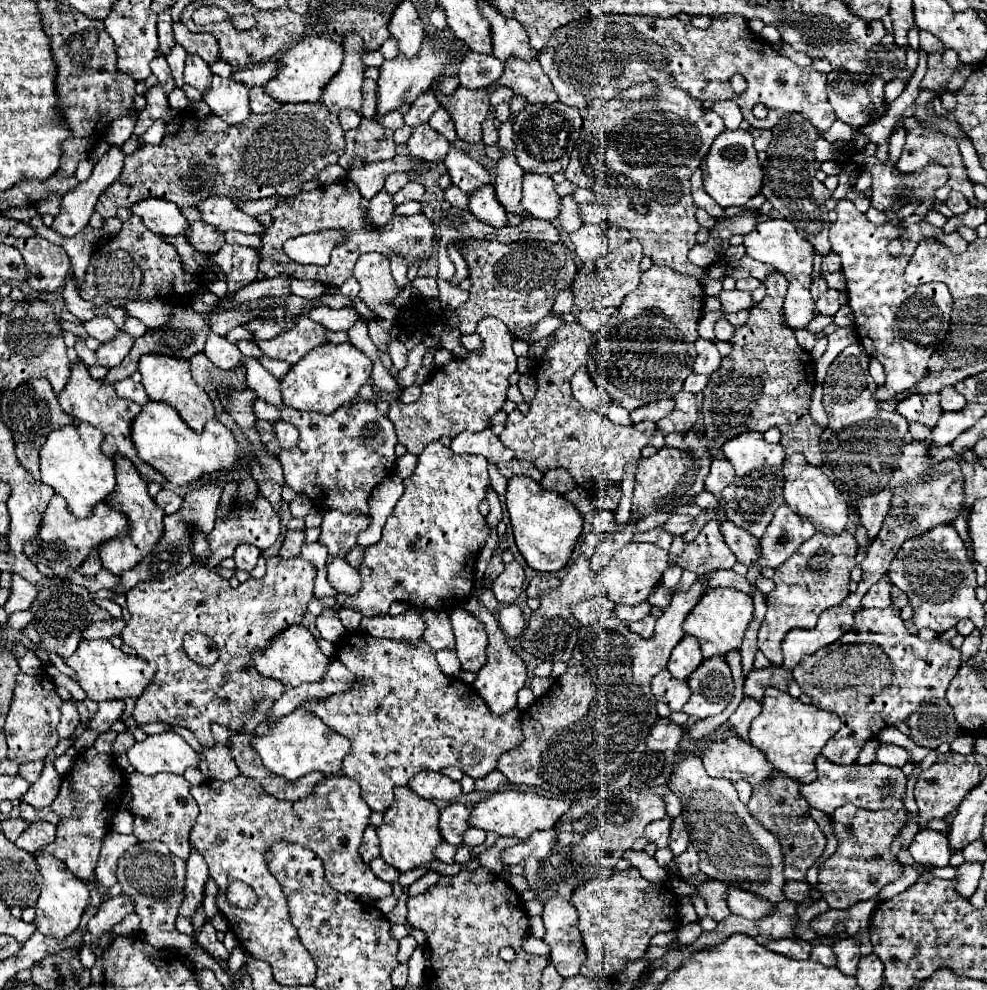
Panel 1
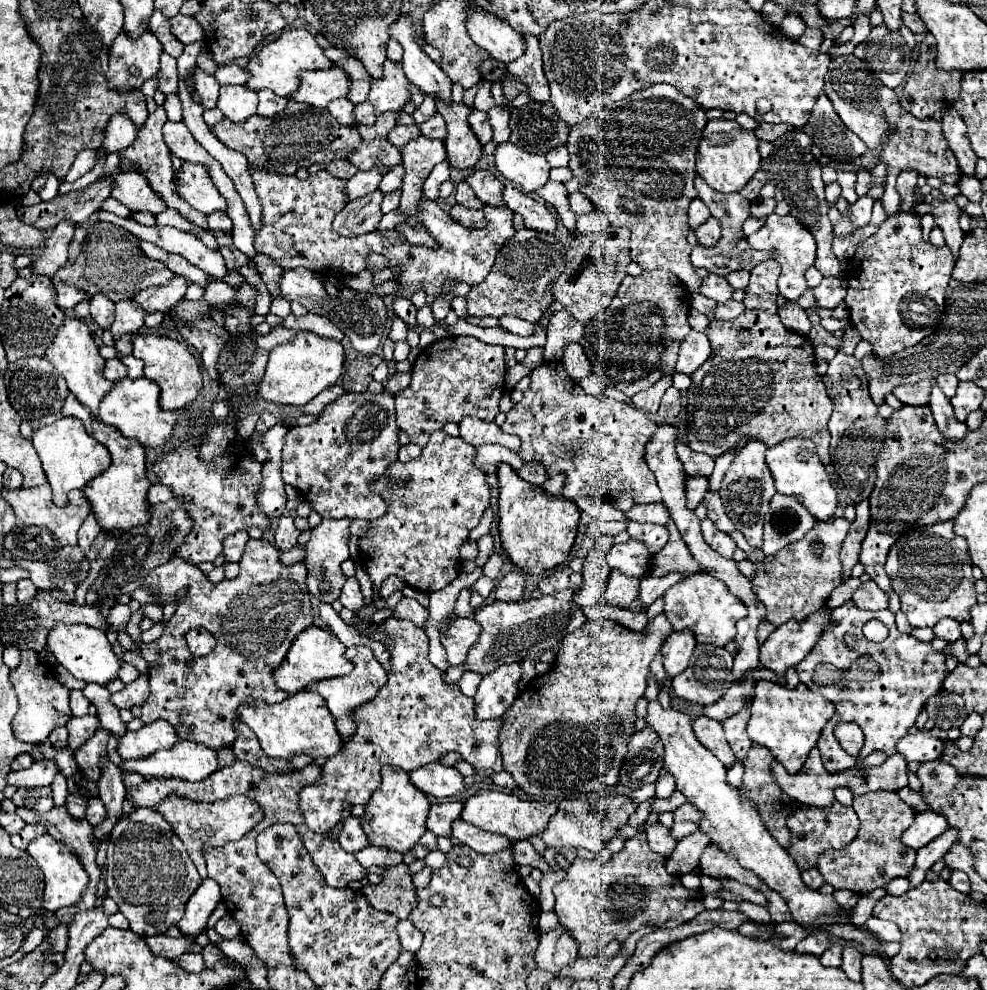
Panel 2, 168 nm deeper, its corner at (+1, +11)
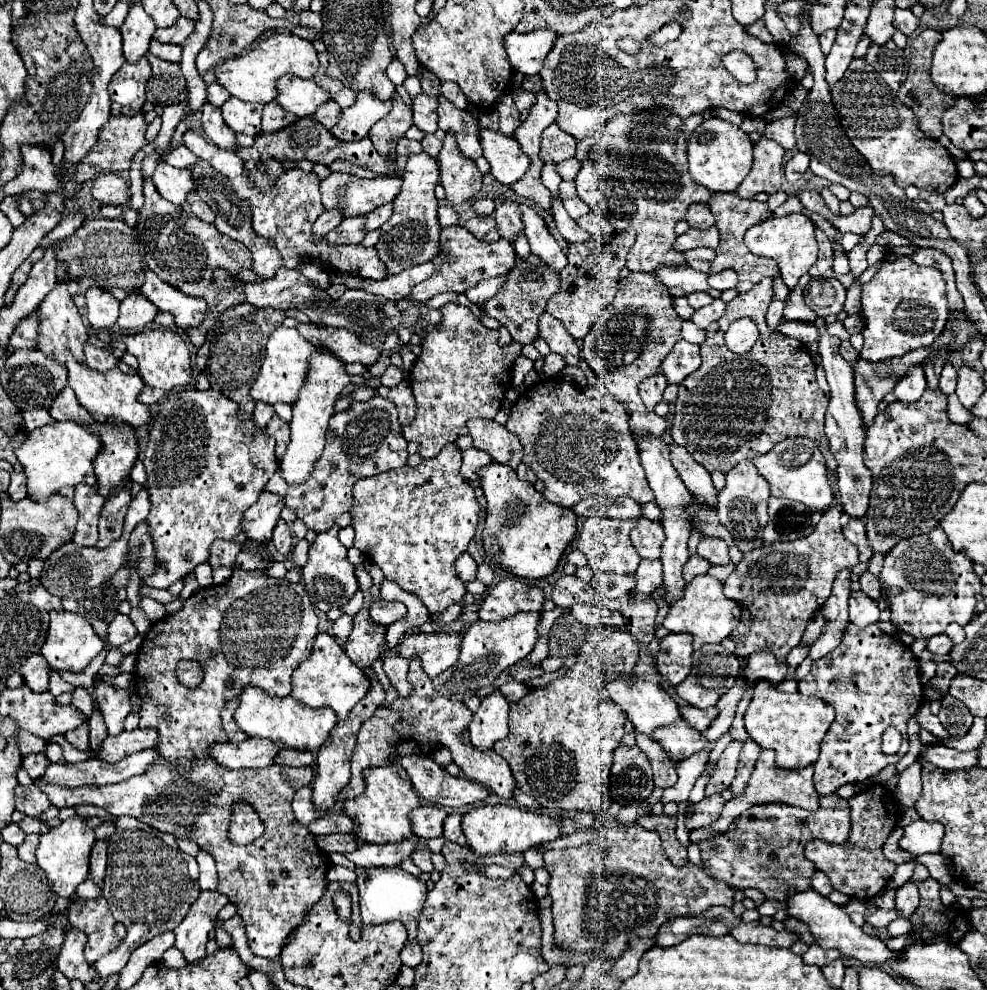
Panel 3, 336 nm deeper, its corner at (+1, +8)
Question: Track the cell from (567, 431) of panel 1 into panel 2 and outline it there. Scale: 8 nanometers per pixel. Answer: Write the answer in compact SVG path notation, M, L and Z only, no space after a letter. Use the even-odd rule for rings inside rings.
M563 362L541 364L529 378L531 384L523 400L507 412L507 420L501 426L505 434L521 438L519 456L525 462L541 462L549 476L563 474L563 496L567 500L575 496L607 498L627 490L635 492L633 500L637 504L661 500L655 476L645 464L645 444L657 432L655 420L613 398L599 400L585 394L581 386L567 378Z

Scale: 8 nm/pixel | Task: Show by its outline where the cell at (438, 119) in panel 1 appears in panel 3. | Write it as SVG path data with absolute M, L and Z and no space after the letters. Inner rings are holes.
M437 129L437 131L431 133L431 135L425 135L425 139L421 141L423 153L427 153L427 155L431 155L431 157L437 157L439 151L441 151L441 147L443 147L443 139L445 139L445 133L443 133L441 129Z

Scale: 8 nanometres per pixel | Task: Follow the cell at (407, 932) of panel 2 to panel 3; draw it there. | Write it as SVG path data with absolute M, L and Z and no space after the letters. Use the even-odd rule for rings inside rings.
M413 943L413 945L405 947L405 949L401 951L401 961L403 961L403 965L415 969L415 967L421 963L421 949L419 949L419 945Z

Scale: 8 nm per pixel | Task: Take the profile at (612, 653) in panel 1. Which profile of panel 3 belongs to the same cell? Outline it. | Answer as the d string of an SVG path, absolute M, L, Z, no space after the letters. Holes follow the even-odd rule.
M593 629L591 633L589 633L589 637L581 643L581 647L579 647L579 651L575 653L577 655L577 663L569 669L569 673L563 677L563 679L559 679L559 681L553 681L553 683L549 683L547 687L539 687L539 689L531 689L523 699L519 699L517 703L511 703L511 707L509 707L509 735L505 737L505 739L501 739L501 741L497 741L495 743L495 753L497 755L501 755L507 763L509 763L509 767L511 767L511 771L513 771L513 777L515 777L515 781L517 781L517 787L521 789L521 791L525 791L527 795L531 795L531 797L535 797L545 809L551 809L551 811L557 811L557 809L565 809L565 811L589 811L589 813L595 813L595 815L603 815L609 807L611 807L611 797L609 797L609 791L607 791L607 781L609 781L609 769L611 769L611 757L613 757L613 751L621 745L621 737L623 737L623 725L625 725L625 713L611 701L611 697L607 695L607 689L605 689L605 685L601 685L601 675L605 677L605 679L611 679L611 677L621 677L623 673L633 673L633 667L635 667L635 663L637 663L637 653L633 653L633 655L629 655L627 659L623 657L623 653L621 653L621 657L619 657L619 651L615 649L613 651L613 629Z

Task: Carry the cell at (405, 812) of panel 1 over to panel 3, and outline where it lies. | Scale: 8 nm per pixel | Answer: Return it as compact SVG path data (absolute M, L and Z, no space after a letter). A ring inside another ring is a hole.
M401 765L369 767L365 769L363 777L365 777L365 791L353 799L343 801L343 813L353 819L355 835L367 843L395 843L403 841L403 837L407 835L413 835L411 821L407 815L421 803L407 771Z

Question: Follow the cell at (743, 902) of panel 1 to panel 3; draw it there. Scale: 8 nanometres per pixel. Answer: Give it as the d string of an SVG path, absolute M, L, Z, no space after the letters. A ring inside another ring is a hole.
M833 793L821 801L815 813L783 803L753 805L743 811L725 833L715 833L715 837L699 841L699 849L705 869L713 871L719 881L725 881L733 889L755 887L763 891L767 899L783 901L789 891L799 893L811 889L815 865L805 859L805 845L813 839L843 843L847 841L849 829L849 803Z

